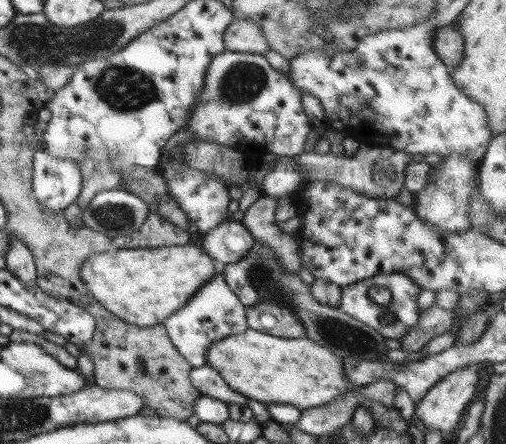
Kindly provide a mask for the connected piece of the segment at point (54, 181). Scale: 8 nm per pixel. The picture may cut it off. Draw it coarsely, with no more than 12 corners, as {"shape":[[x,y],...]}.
{"shape":[[36,148],[32,191],[45,210],[75,204],[76,160]]}

